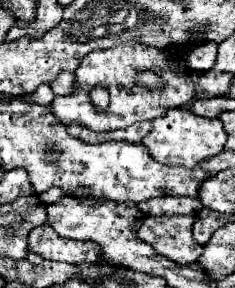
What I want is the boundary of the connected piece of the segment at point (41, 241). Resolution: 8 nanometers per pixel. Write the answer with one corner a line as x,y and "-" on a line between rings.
46,221
36,227
28,235
28,249
32,253
42,255
48,261
64,261
64,263
98,263
102,259
102,251
92,241
72,241
56,235
56,231

